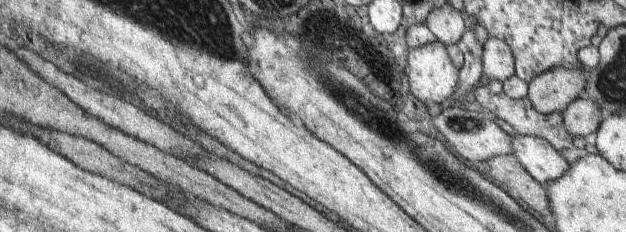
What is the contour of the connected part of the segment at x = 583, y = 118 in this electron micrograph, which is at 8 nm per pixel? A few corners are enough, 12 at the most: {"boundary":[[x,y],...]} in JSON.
{"boundary":[[579,96],[561,113],[567,134],[591,138],[599,107]]}

